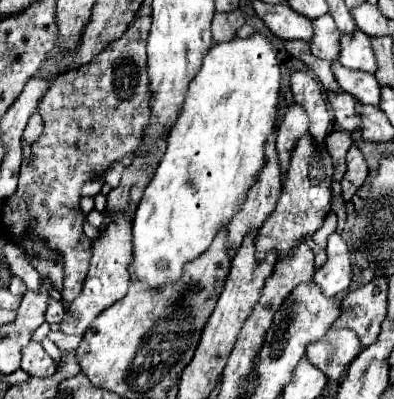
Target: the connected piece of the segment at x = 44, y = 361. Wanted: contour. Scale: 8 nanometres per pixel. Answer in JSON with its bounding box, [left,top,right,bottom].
[21,341,57,377]

